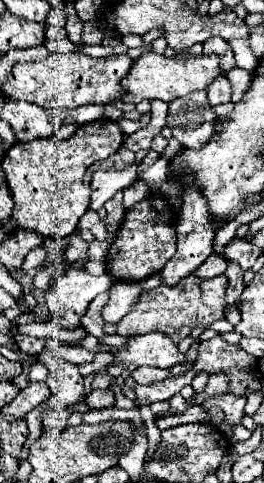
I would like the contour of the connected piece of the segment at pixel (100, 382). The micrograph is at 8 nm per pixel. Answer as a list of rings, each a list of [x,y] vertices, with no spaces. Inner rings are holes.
[[[101,369],[101,371],[95,375],[93,383],[91,383],[91,389],[107,389],[109,385],[111,385],[111,381],[111,375],[109,375],[105,369]]]

